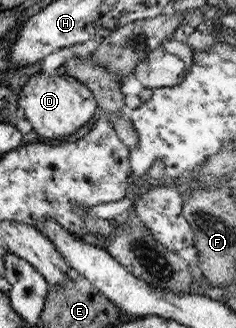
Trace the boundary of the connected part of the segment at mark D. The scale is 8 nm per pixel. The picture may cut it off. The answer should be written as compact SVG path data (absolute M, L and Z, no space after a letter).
M37 68L18 94L19 107L23 108L25 118L39 136L52 142L65 138L89 124L98 108L90 88L72 76L57 71L50 76L40 73Z

